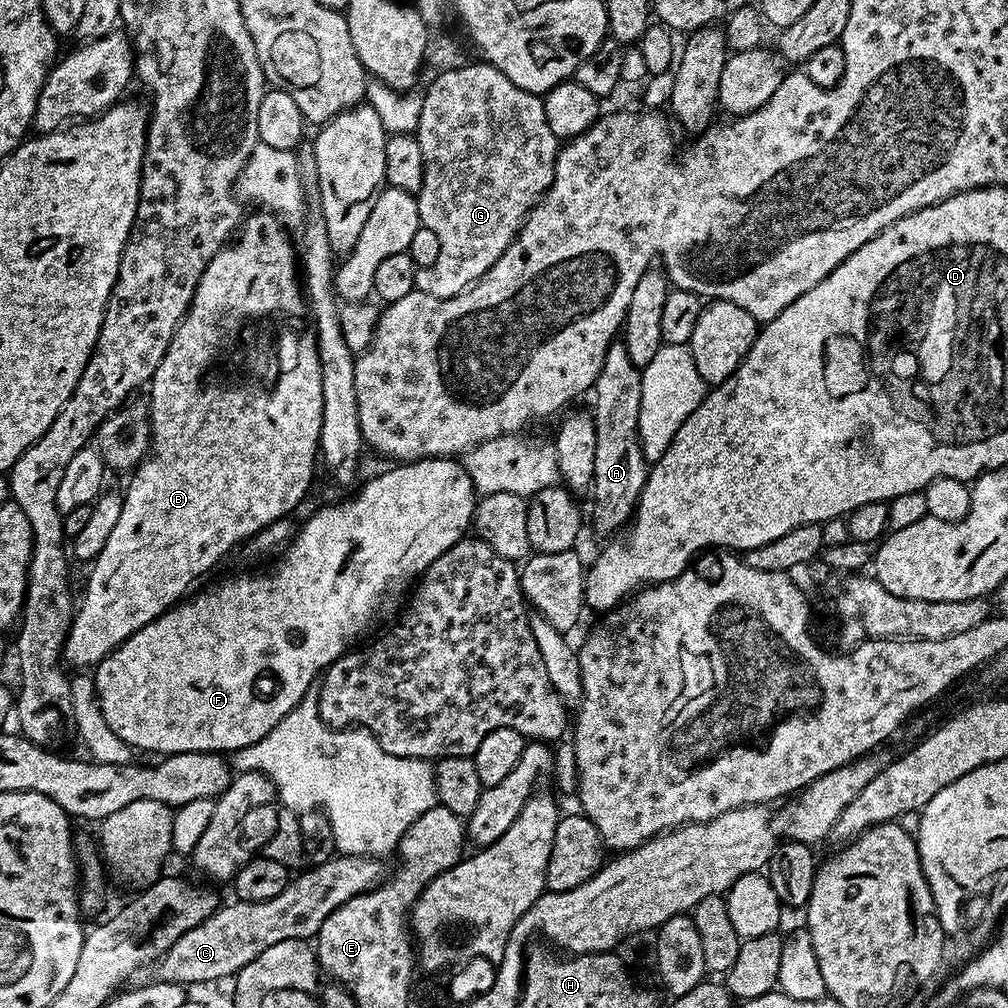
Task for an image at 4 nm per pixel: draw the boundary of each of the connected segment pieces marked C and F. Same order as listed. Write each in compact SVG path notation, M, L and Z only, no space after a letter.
M337 854L331 860L309 867L307 869L309 872L301 871L299 873L301 876L297 880L295 877L289 883L288 888L282 890L282 894L278 894L278 898L270 898L266 902L246 900L228 904L225 908L224 905L217 907L213 916L206 918L206 922L202 922L194 930L186 930L186 934L182 934L182 938L178 938L178 942L174 942L172 949L162 957L163 975L167 979L185 986L208 984L211 980L224 980L227 976L228 979L235 977L236 973L242 970L242 966L246 966L246 962L254 962L254 958L258 958L258 954L262 954L262 950L266 950L266 946L274 946L274 942L311 941L322 926L322 922L326 922L326 918L330 914L334 914L334 910L338 910L338 906L342 906L342 902L350 902L350 898L368 892L381 883L380 864L379 859L371 856Z
M429 458L400 462L392 466L389 472L384 472L381 476L366 481L365 484L364 482L365 480L352 492L357 491L353 494L352 500L344 500L341 504L328 504L325 508L318 509L301 528L299 525L298 531L291 540L287 541L286 547L283 549L282 555L284 557L281 560L273 559L271 561L273 564L265 572L236 572L233 576L224 576L221 580L206 585L197 596L189 595L187 598L181 599L175 606L163 612L154 622L142 626L142 630L138 630L133 636L126 638L126 642L119 644L102 663L95 665L94 679L96 696L100 700L100 709L106 722L110 722L110 730L114 730L114 734L118 734L118 738L122 738L122 742L132 745L133 749L139 751L141 748L144 752L160 752L156 754L174 752L231 754L266 738L266 734L270 734L270 730L274 730L274 726L278 726L278 722L282 722L282 718L286 718L286 714L290 714L290 710L299 706L305 694L313 689L324 669L349 651L355 645L352 643L359 636L366 635L375 620L384 620L387 616L392 615L395 617L406 593L413 587L414 581L423 576L439 556L446 554L446 550L450 550L450 546L465 539L467 532L464 531L469 531L472 516L476 512L478 496L466 474L463 463L452 458Z

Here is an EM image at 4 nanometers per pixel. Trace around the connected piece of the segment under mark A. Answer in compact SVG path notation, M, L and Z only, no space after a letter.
M613 342L606 350L602 370L594 385L596 397L592 400L592 408L590 407L596 431L594 474L590 485L592 524L600 532L612 532L608 534L619 533L633 519L636 503L640 501L650 471L649 461L645 460L640 445L638 426L642 406L641 375L641 369L630 362L630 354L626 354L623 342Z

